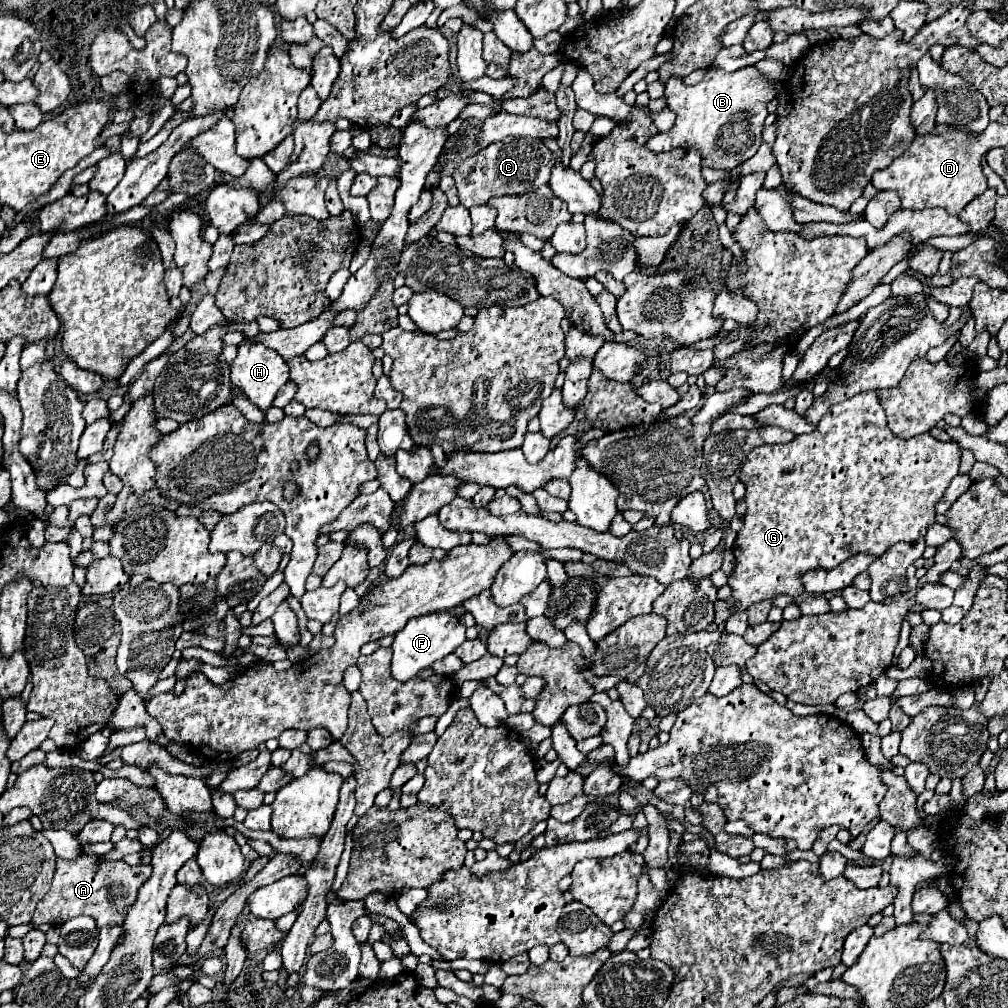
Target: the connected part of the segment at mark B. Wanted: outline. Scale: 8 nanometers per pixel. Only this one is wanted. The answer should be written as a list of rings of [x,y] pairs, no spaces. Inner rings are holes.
[[[754,65],[734,73],[714,71],[712,77],[698,85],[684,85],[680,77],[670,77],[666,83],[664,99],[670,111],[676,113],[670,131],[658,131],[646,141],[654,153],[680,149],[698,149],[702,153],[702,167],[710,169],[736,169],[750,159],[762,139],[762,123],[768,115],[766,103],[776,95],[776,85],[766,81]],[[730,123],[730,127],[728,127]]]

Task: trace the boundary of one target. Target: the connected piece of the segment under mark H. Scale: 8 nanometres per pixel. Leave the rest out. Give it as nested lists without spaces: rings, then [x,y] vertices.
[[[242,343],[238,347],[238,357],[232,363],[232,373],[230,379],[236,387],[240,387],[246,397],[260,409],[260,411],[268,411],[272,407],[272,401],[278,393],[278,389],[288,381],[288,365],[286,361],[274,351],[268,349],[260,343]]]

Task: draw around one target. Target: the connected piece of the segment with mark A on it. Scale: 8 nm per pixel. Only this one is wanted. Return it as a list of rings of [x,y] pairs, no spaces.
[[[80,853],[72,861],[56,859],[56,873],[50,891],[38,903],[32,921],[36,925],[42,923],[62,925],[72,917],[90,915],[94,917],[98,929],[108,925],[122,925],[130,907],[134,905],[138,889],[148,877],[150,877],[150,865],[130,867],[124,861],[104,861],[102,857],[88,853]]]

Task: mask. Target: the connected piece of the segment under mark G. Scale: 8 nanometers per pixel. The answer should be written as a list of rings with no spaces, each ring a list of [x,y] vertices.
[[[874,389],[870,391],[862,391],[834,407],[830,407],[830,411],[820,419],[820,423],[816,425],[816,429],[810,435],[796,435],[790,443],[776,443],[776,445],[760,445],[754,447],[748,455],[748,461],[742,467],[740,473],[740,481],[746,485],[746,505],[748,505],[748,513],[744,517],[744,525],[736,535],[734,541],[734,557],[736,557],[736,571],[734,575],[728,579],[728,585],[732,587],[732,597],[728,601],[716,601],[716,623],[726,621],[732,613],[740,611],[740,609],[748,609],[752,603],[762,601],[762,599],[772,599],[776,595],[788,593],[792,597],[800,595],[794,593],[796,585],[798,585],[798,575],[808,571],[808,569],[834,569],[836,565],[840,565],[842,561],[846,561],[848,557],[856,555],[856,553],[864,553],[864,555],[882,555],[886,549],[890,549],[894,543],[898,541],[908,541],[914,543],[920,533],[924,529],[928,529],[930,525],[936,523],[936,503],[942,499],[946,487],[950,485],[950,479],[954,475],[958,475],[958,465],[960,465],[960,449],[954,443],[942,443],[938,439],[934,439],[930,433],[926,435],[918,435],[912,439],[898,439],[886,423],[886,415],[882,405],[878,403],[878,393]]]

